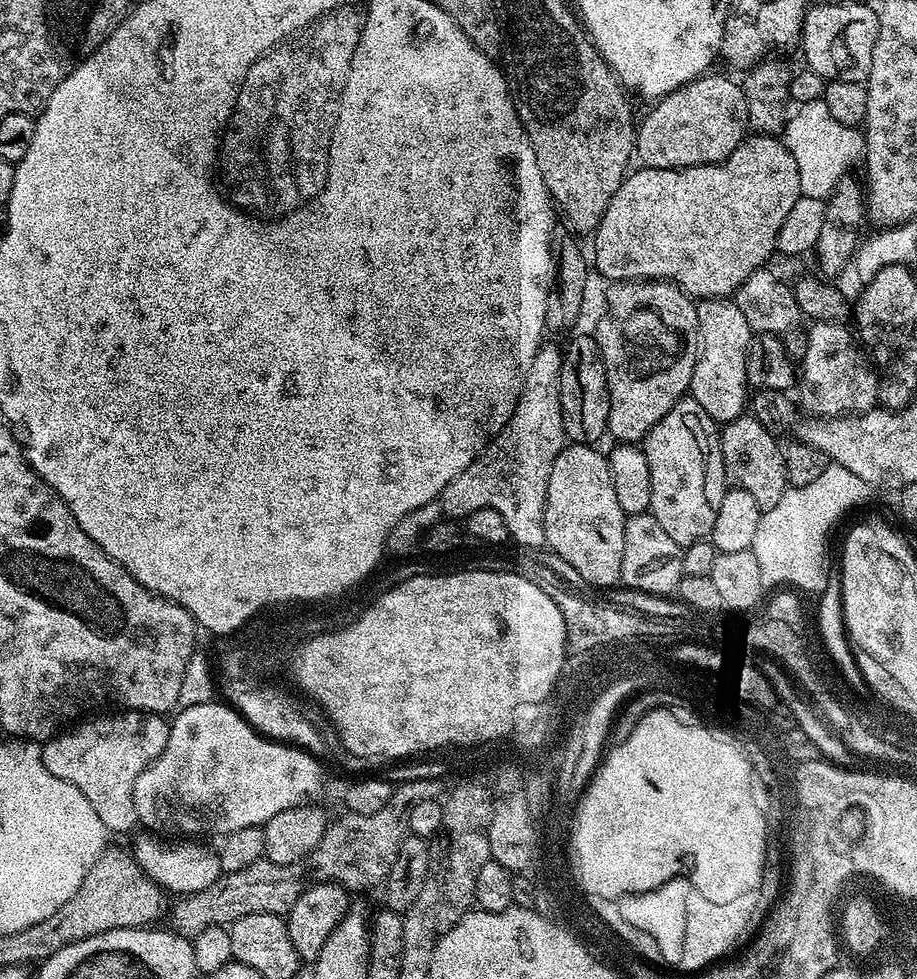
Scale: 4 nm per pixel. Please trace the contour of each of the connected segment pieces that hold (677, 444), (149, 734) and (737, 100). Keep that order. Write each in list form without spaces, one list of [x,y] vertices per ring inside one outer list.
[[[691,398],[679,400],[671,410],[652,427],[643,438],[642,447],[646,454],[646,466],[650,466],[650,512],[670,538],[682,549],[711,537],[714,518],[718,518],[718,506],[726,491],[726,469],[724,455],[720,449],[722,432],[716,421]]]
[[[120,710],[115,714],[117,716],[100,714],[97,720],[85,719],[51,740],[43,741],[40,750],[46,770],[50,770],[54,778],[62,778],[70,782],[70,786],[78,786],[86,802],[94,806],[98,818],[102,818],[104,827],[112,834],[137,827],[134,782],[138,782],[138,774],[150,767],[162,750],[166,750],[170,727],[163,715],[154,712]]]
[[[705,74],[689,79],[688,83],[683,84],[681,88],[675,88],[674,91],[668,93],[667,96],[659,97],[655,101],[656,104],[644,116],[644,121],[639,121],[636,130],[636,143],[634,145],[638,156],[641,156],[643,167],[645,168],[689,168],[690,166],[702,166],[703,164],[717,164],[726,159],[730,154],[734,154],[734,150],[749,135],[750,127],[747,116],[747,102],[744,97],[743,87],[739,83],[736,84],[728,76],[712,76],[713,74]]]

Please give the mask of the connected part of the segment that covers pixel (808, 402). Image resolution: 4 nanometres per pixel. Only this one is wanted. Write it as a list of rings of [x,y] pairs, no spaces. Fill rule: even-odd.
[[[815,321],[807,327],[806,352],[800,361],[798,402],[811,417],[860,415],[871,411],[879,401],[879,375],[857,346],[853,333],[844,327],[835,321]]]

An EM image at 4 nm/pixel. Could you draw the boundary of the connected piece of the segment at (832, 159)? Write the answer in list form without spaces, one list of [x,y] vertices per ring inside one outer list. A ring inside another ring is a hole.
[[[802,104],[798,111],[800,113],[797,116],[787,117],[782,128],[782,139],[790,154],[794,154],[794,162],[798,162],[801,193],[810,198],[827,201],[835,192],[840,179],[849,175],[848,167],[855,160],[861,159],[864,137],[859,127],[848,128],[842,122],[834,122],[834,118],[830,118],[830,110],[823,106]]]

